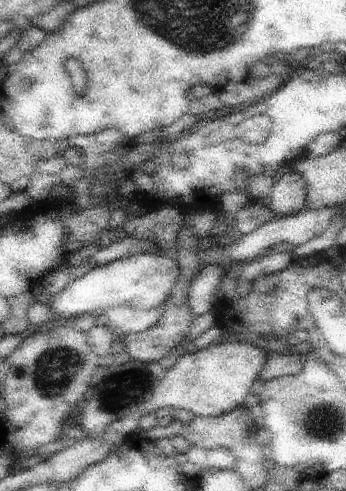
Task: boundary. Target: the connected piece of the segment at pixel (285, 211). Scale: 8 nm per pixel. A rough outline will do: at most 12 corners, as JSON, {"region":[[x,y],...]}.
{"region":[[300,173],[275,180],[268,204],[274,216],[295,215],[306,207]]}

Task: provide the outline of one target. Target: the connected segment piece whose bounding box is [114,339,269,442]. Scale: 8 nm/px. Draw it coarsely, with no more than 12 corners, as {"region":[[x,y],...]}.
{"region":[[224,339],[180,356],[143,408],[114,424],[137,436],[160,408],[217,417],[260,385],[268,352]]}

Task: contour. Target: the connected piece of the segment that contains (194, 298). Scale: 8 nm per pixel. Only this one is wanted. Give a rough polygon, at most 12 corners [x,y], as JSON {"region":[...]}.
{"region":[[224,264],[200,268],[188,290],[194,316],[206,314],[227,270]]}

